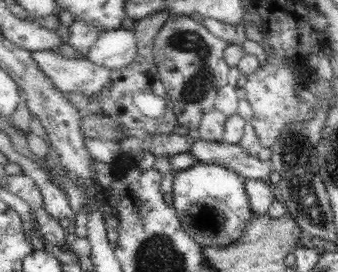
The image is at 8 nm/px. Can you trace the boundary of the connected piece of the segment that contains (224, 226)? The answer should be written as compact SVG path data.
M203 162L174 175L172 195L175 213L185 231L202 247L227 247L235 243L254 220L245 181L246 178L233 170Z

